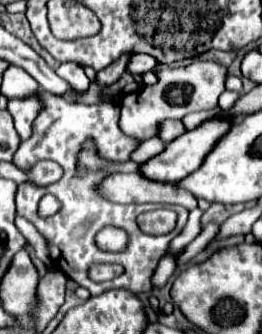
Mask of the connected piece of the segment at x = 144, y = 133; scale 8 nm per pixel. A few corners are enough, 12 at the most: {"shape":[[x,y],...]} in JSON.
{"shape":[[163,68],[121,98],[119,128],[139,142],[165,118],[213,110],[227,70]]}

